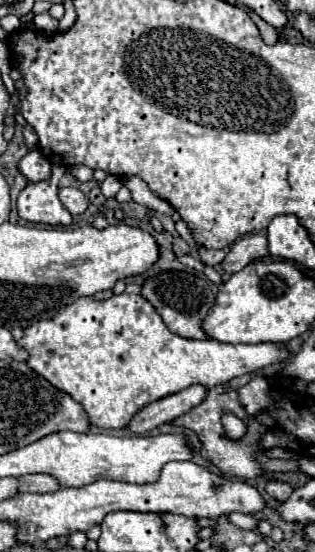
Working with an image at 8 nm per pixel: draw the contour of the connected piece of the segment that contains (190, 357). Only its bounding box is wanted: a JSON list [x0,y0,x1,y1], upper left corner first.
[17,294,287,428]

